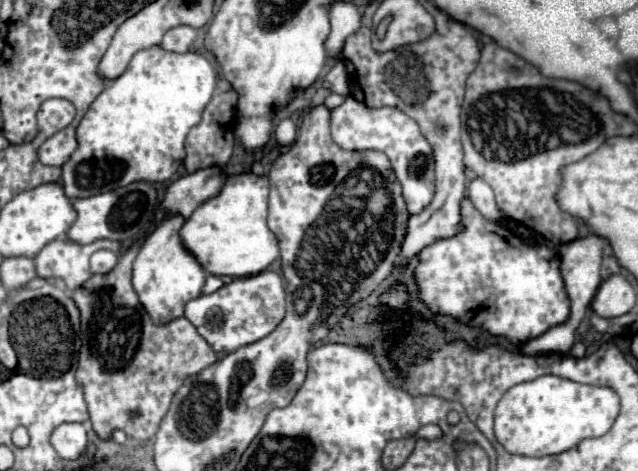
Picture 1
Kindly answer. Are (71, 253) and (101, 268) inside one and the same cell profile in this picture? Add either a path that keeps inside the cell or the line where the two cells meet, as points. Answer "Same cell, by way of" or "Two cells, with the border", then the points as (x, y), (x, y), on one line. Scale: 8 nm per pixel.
Two cells, with the border (91, 275), (90, 258), (94, 252), (106, 249), (119, 255)

